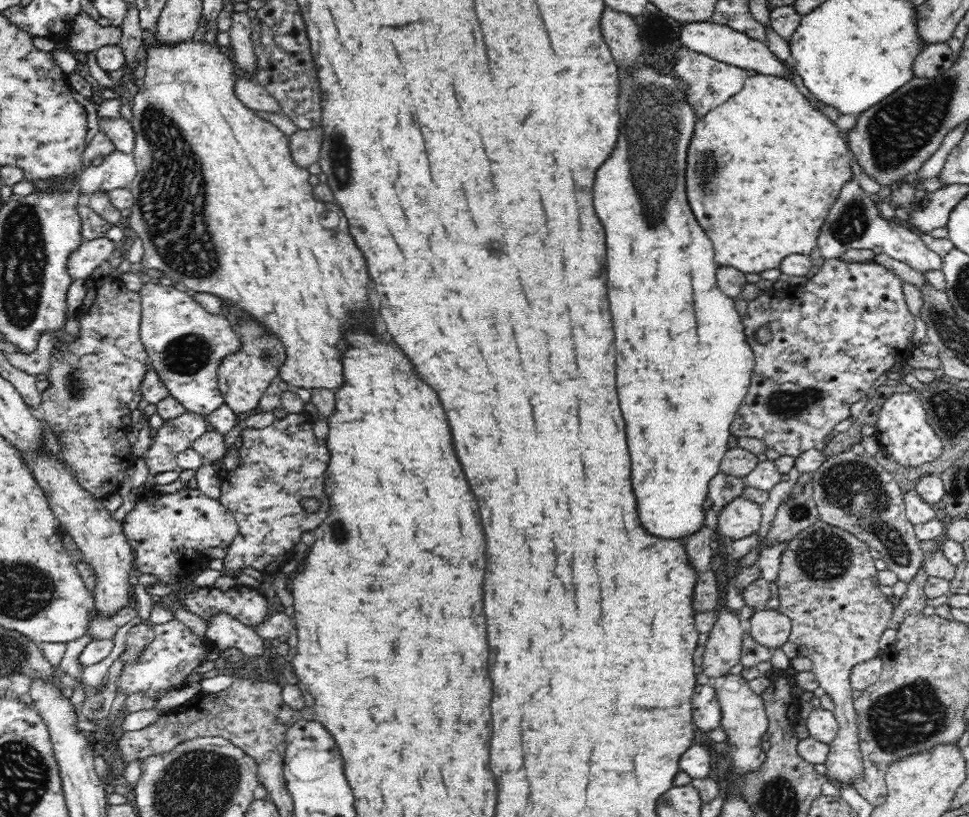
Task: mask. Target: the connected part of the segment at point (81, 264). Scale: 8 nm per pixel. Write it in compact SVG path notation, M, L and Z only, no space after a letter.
M107 237L82 242L68 258L68 273L72 282L77 278L87 280L95 268L113 257L114 248L115 242Z

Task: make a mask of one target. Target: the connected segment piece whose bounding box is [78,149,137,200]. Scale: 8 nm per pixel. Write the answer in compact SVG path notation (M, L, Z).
M116 149L112 154L103 157L100 165L90 165L84 169L78 189L87 200L89 194L93 192L109 193L117 188L126 188L136 176L137 166L133 153L126 154Z

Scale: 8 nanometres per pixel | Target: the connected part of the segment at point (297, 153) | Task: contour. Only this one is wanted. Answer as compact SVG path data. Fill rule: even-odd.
M322 126L311 129L298 129L294 134L288 136L292 159L300 168L308 169L311 164L318 162L320 158L322 136L324 129Z

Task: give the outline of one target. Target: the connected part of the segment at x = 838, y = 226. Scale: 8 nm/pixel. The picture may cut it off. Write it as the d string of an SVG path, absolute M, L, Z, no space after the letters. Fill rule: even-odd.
M853 177L842 186L836 202L832 204L832 208L828 212L828 218L826 218L824 226L820 228L818 248L821 256L825 260L830 260L839 258L850 248L870 250L874 246L880 246L884 254L888 254L894 260L900 260L900 262L908 264L908 266L923 274L927 270L942 271L942 256L928 249L924 241L904 225L896 223L893 219L882 217L877 203L871 199L871 194L865 192L860 187L858 180Z

